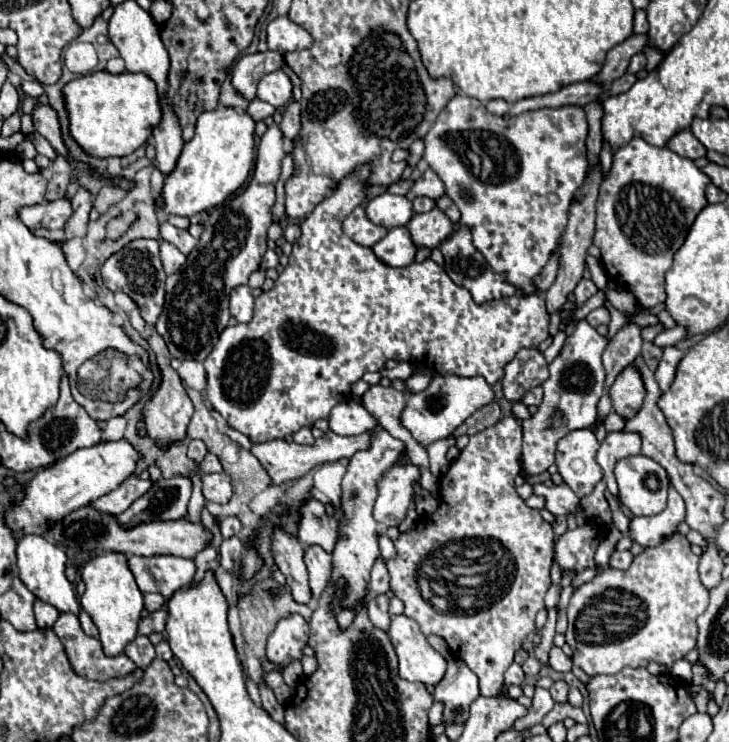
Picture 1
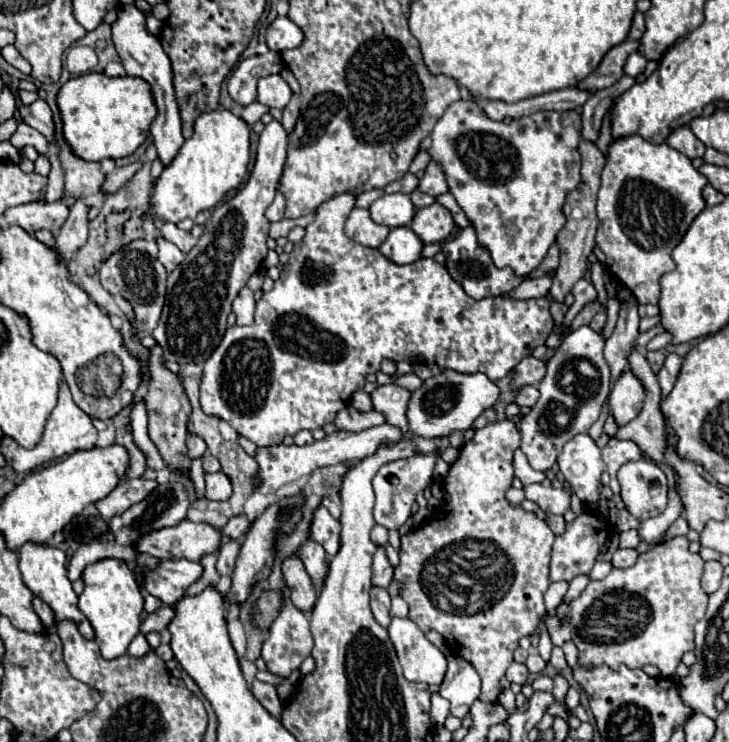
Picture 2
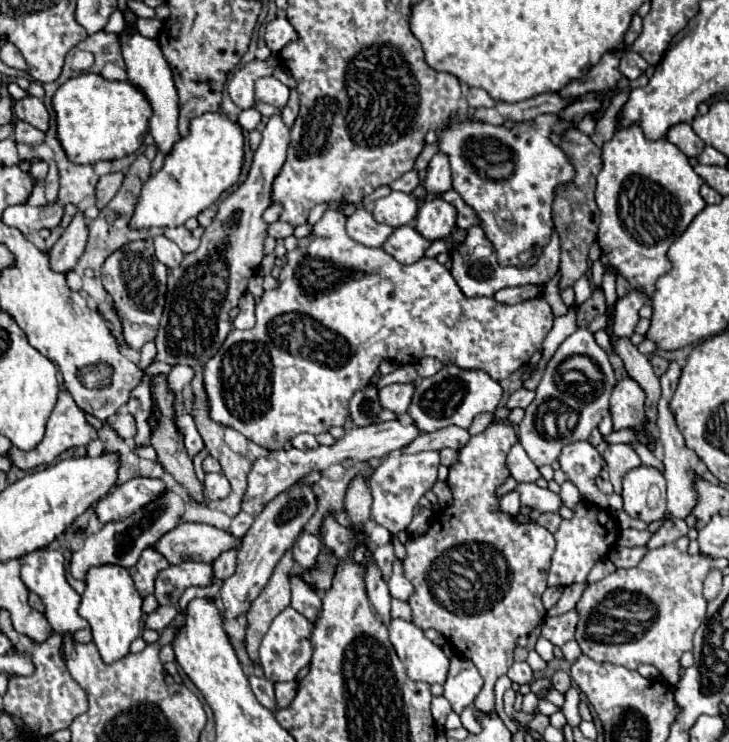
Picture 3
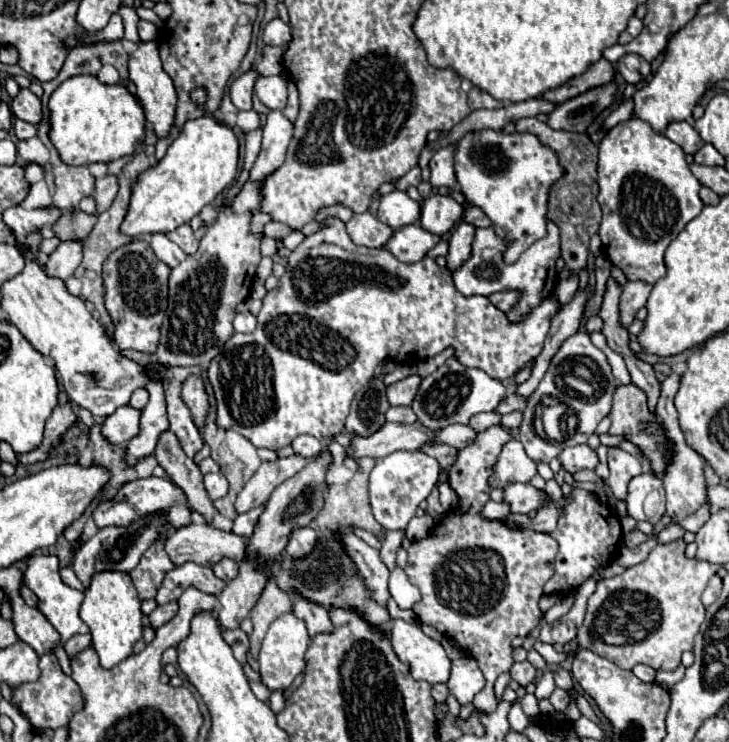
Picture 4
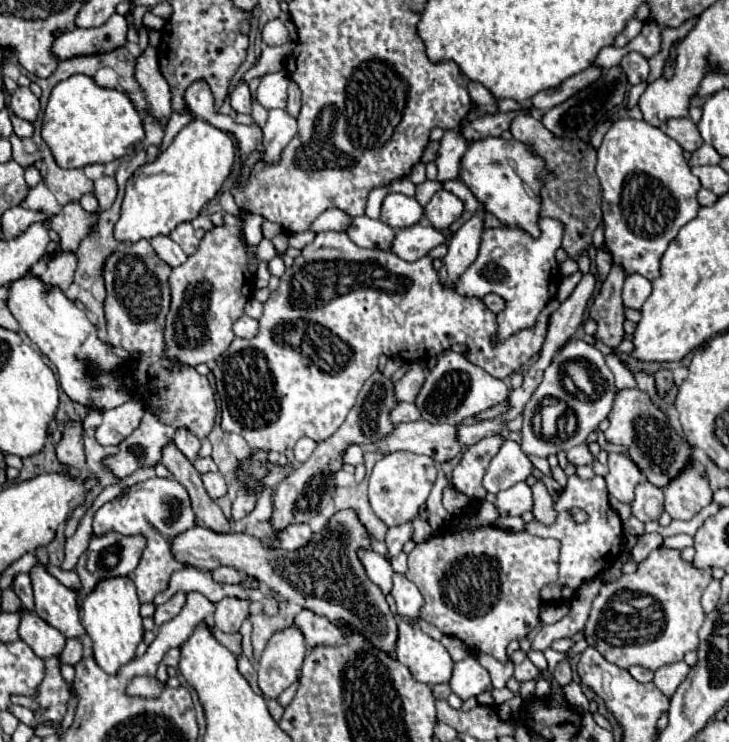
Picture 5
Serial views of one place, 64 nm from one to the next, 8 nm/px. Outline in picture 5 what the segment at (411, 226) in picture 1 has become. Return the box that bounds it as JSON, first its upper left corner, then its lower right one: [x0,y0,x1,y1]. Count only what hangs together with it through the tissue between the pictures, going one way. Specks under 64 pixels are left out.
[424,190,464,230]

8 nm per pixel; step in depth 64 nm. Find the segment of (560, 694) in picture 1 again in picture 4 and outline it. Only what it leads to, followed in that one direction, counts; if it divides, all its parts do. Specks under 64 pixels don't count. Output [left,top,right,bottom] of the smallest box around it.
[554,666,574,690]

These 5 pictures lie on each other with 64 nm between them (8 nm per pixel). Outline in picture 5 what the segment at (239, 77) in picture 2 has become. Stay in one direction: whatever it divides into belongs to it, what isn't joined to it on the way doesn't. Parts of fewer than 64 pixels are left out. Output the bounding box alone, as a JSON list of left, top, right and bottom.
[230,84,252,114]

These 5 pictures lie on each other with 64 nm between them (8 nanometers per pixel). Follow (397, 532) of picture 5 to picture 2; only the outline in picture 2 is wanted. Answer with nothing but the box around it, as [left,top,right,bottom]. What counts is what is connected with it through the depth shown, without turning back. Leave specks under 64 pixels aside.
[372,546,394,588]

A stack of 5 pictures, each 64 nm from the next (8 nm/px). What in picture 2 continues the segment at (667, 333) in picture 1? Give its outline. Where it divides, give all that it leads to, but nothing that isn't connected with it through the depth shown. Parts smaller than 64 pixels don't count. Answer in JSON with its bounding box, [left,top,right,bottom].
[646,332,670,350]

